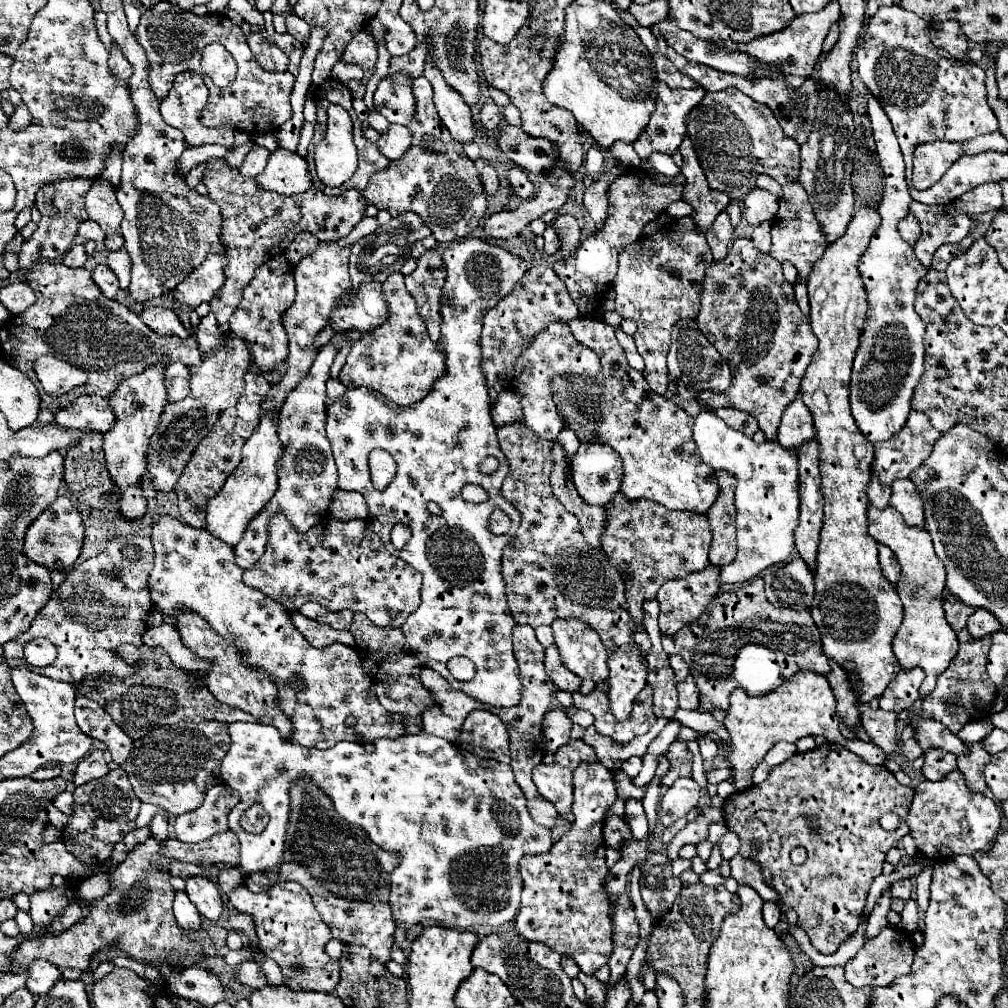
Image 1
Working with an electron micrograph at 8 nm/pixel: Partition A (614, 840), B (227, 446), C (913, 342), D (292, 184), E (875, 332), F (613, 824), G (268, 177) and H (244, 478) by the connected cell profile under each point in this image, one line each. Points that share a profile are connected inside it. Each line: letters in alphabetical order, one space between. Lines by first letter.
A F
B
C E
D G
H

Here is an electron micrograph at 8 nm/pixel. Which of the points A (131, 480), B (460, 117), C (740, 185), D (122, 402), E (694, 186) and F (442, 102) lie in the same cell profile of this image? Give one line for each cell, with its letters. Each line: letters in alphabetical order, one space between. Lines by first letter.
A D
B F
C
E

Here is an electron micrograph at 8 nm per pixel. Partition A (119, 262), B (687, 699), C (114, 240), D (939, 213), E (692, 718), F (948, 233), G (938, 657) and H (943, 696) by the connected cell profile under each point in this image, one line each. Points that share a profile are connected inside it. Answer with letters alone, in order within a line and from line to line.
A
B
C
D F
E
G
H

